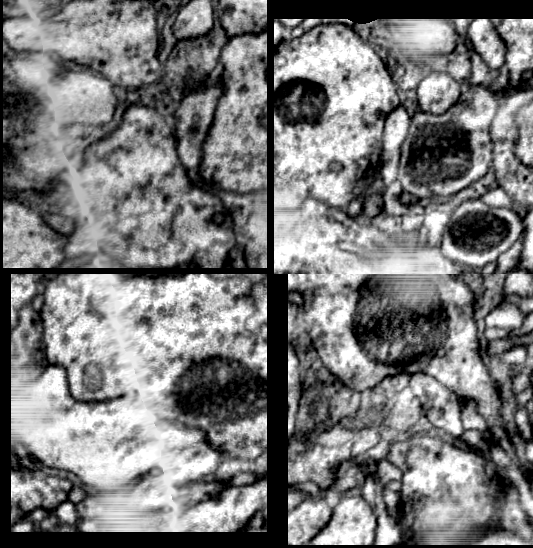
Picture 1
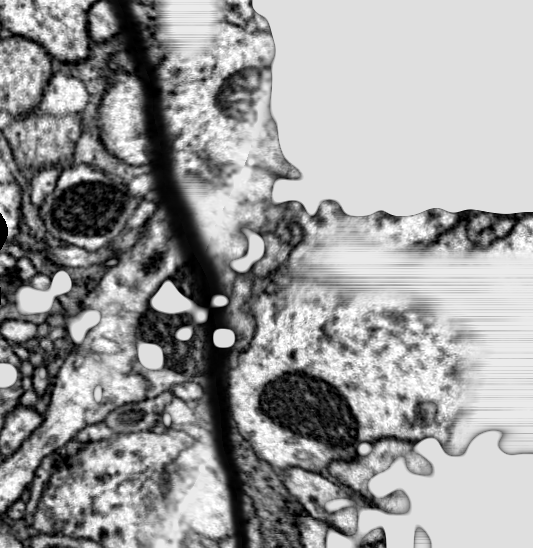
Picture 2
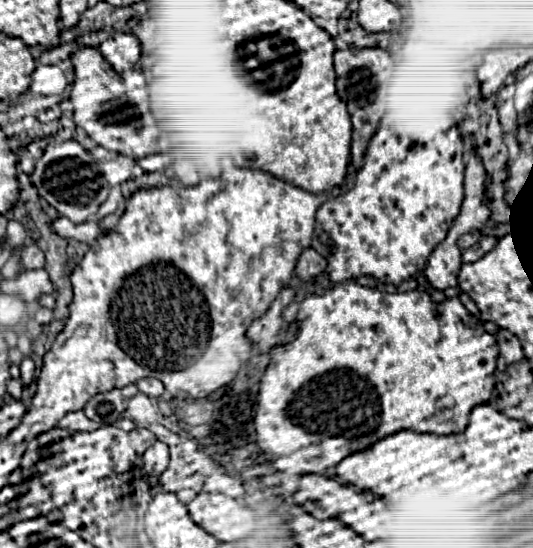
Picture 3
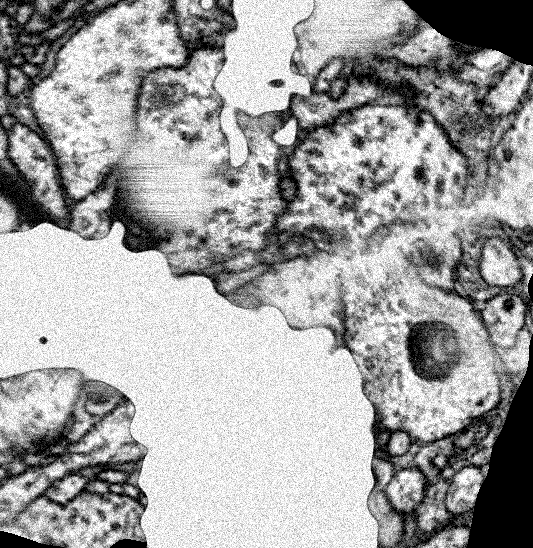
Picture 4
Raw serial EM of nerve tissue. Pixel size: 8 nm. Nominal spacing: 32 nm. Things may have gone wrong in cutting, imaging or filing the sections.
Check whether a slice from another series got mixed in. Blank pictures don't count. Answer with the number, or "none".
none

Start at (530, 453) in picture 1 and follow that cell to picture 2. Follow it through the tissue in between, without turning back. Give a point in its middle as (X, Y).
(22, 422)

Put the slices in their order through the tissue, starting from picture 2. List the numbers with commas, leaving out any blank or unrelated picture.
2, 3, 4, 1

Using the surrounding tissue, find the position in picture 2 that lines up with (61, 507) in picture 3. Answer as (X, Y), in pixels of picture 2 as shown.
(78, 517)

